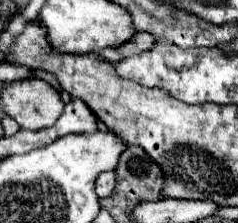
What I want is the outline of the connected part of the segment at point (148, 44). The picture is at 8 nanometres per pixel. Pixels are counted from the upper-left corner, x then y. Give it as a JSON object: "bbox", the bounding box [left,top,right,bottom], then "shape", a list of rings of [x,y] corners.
{"bbox":[118,33,156,57],"shape":[[[136,33],[132,41],[124,43],[118,47],[118,51],[124,55],[124,57],[132,57],[132,55],[140,55],[142,51],[150,51],[154,47],[156,39],[148,33]]]}

